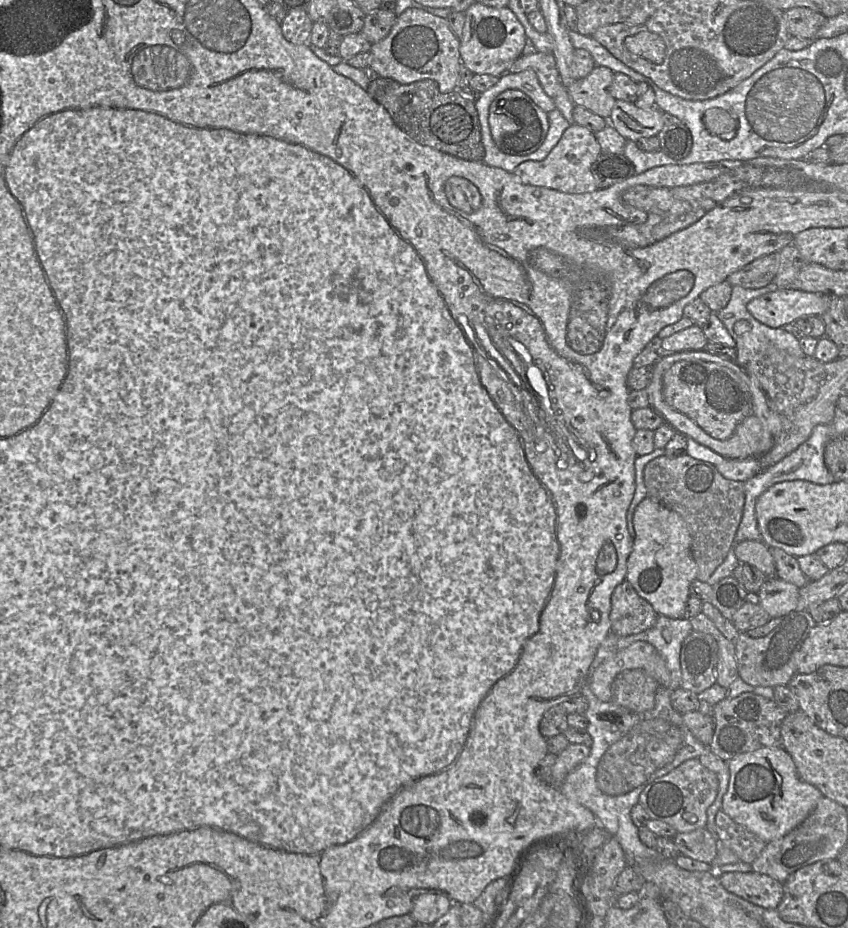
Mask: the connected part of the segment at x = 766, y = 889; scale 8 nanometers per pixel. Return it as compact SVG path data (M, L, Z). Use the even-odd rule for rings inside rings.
M755 871L717 872L720 884L730 893L763 908L776 909L783 897L783 883Z

